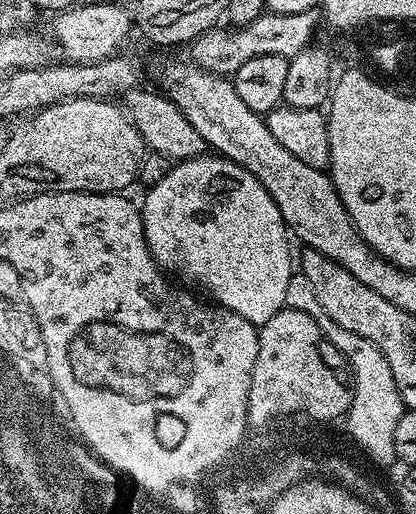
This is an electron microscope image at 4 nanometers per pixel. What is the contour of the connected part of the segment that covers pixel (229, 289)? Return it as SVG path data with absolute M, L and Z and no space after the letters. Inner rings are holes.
M205 153L196 156L194 159L179 160L179 162L170 167L169 172L166 173L162 181L158 181L153 187L147 188L146 195L148 196L145 197L144 203L142 202L146 245L165 272L173 273L172 271L181 271L186 278L193 279L196 283L201 283L213 295L211 298L219 306L225 307L228 311L238 313L242 317L246 317L246 321L257 325L270 321L270 317L274 317L274 313L284 310L286 306L284 302L286 289L294 274L294 255L288 252L290 232L284 225L284 218L274 201L274 197L270 197L270 193L264 188L262 181L258 181L258 177L254 177L254 173L250 173L242 165L225 159L219 154Z

